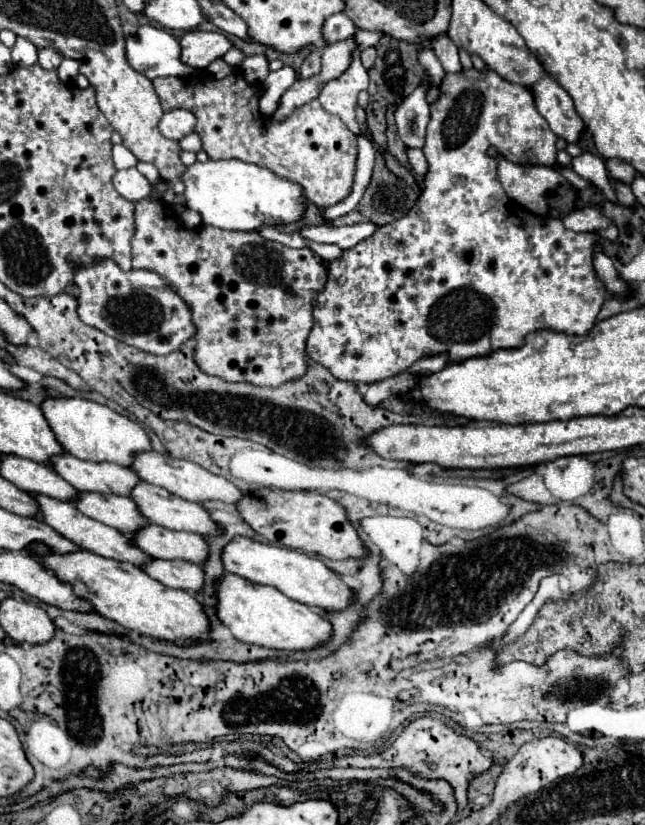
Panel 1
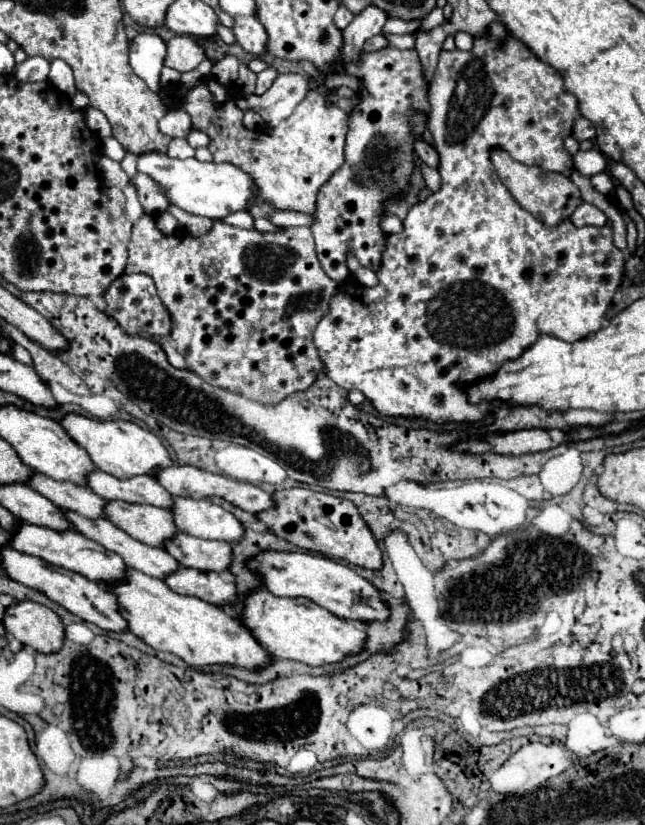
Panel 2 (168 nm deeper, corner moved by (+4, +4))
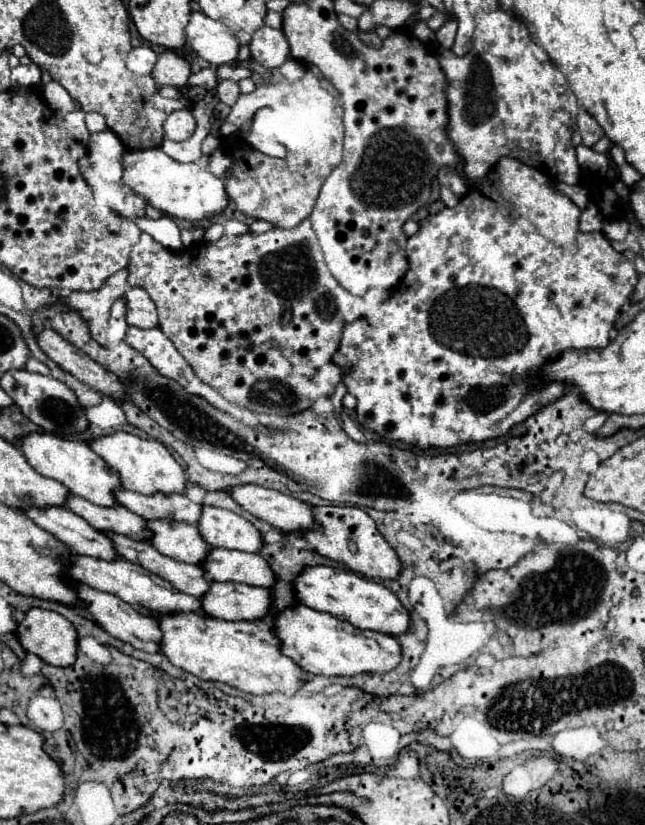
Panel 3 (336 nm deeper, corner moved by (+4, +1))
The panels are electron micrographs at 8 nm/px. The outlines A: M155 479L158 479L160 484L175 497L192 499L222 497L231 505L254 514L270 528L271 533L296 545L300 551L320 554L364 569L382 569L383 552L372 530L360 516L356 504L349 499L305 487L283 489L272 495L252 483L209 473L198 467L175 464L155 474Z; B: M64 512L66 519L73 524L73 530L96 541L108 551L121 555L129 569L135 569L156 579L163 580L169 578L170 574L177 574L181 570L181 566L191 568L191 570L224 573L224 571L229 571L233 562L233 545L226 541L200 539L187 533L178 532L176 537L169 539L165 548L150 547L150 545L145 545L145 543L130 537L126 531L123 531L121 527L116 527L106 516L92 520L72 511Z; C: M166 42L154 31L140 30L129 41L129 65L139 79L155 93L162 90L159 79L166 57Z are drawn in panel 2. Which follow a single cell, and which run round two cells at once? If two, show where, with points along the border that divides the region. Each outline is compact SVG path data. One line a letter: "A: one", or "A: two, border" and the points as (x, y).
A: two, border (273, 495), (273, 505), (255, 515)
B: two, border (164, 548), (173, 556), (181, 565)
C: one

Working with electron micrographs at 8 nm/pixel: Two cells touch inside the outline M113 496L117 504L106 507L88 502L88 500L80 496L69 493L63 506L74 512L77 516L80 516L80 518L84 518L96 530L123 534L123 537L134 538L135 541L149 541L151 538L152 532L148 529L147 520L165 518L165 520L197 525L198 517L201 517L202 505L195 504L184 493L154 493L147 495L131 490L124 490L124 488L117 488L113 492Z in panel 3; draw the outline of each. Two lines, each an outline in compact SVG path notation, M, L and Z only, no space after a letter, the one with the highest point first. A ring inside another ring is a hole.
M124 488L114 490L113 496L121 506L147 520L162 519L197 525L202 505L189 500L184 493L140 494Z
M69 493L63 506L84 518L96 530L123 534L123 537L134 538L135 541L149 541L152 536L147 521L120 504L110 507L99 506Z

